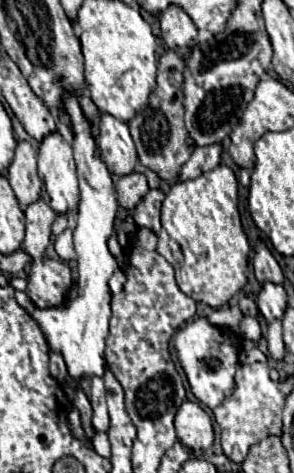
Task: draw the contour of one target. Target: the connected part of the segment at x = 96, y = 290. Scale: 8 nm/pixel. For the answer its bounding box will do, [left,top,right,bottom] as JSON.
[32,95,118,381]

